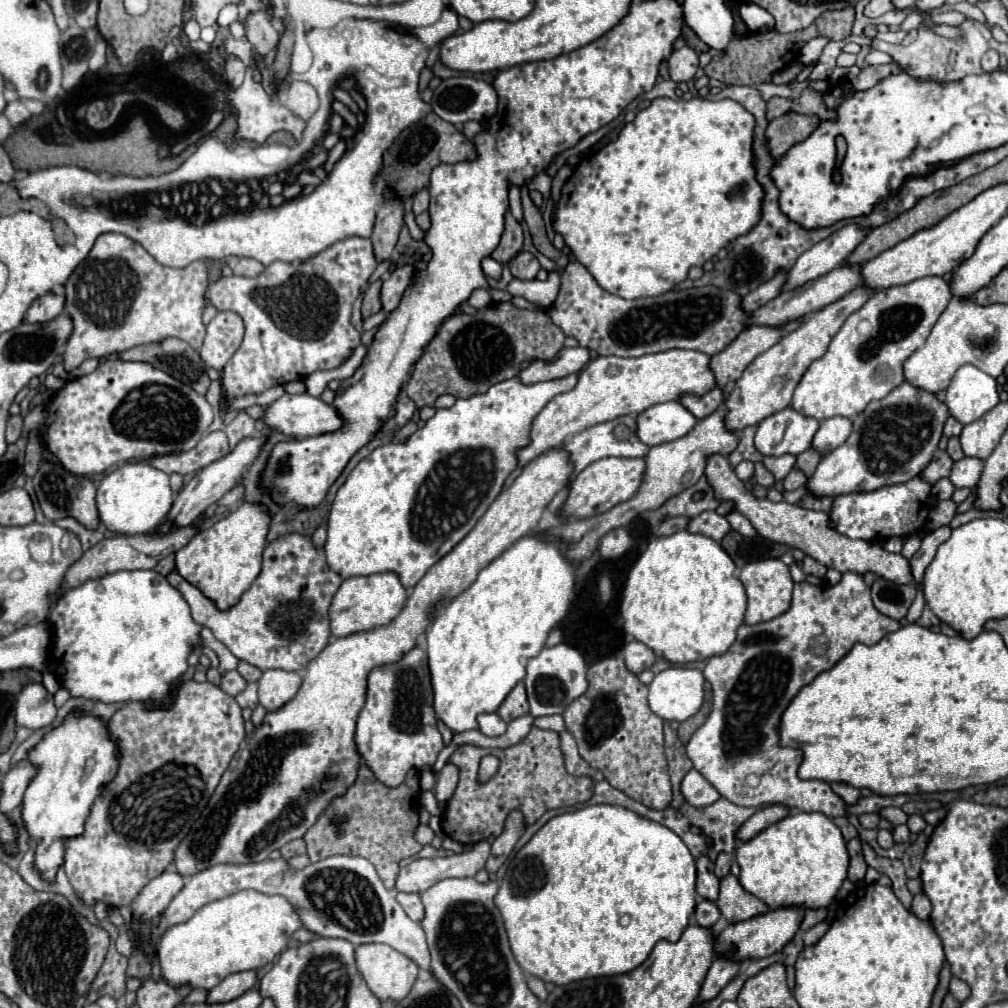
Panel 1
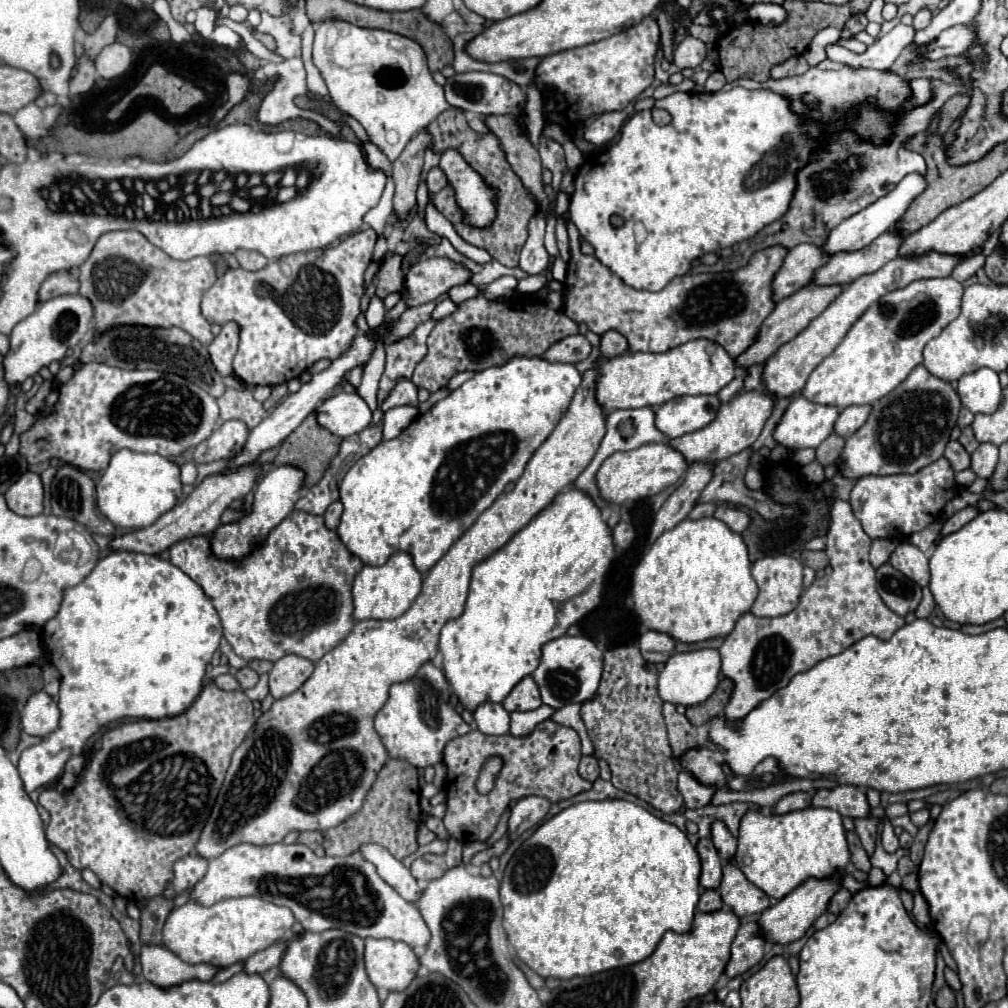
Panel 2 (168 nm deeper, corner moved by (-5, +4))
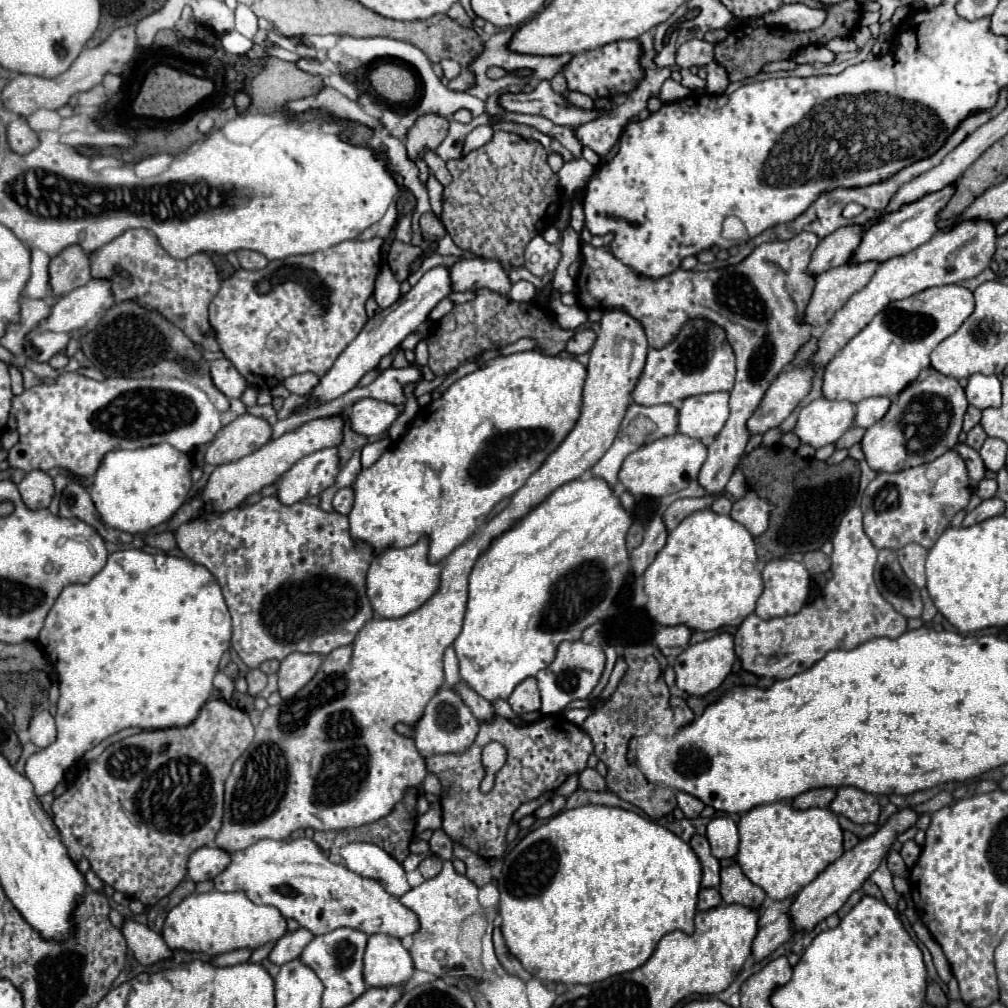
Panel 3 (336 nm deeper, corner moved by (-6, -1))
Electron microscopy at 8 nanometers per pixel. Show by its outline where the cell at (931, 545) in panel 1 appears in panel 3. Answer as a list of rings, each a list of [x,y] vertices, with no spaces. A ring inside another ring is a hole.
[[[997,498],[983,500],[973,512],[969,512],[969,514],[965,516],[965,520],[963,520],[961,526],[973,526],[973,524],[979,524],[979,522],[983,522],[983,520],[987,520],[987,518],[993,518],[993,516],[1003,514],[1003,510],[1005,510],[1005,506],[1003,506],[1001,500],[997,500]]]

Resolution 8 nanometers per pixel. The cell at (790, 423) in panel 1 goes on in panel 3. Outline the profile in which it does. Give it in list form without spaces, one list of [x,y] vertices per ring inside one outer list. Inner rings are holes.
[[[817,398],[803,406],[793,432],[801,444],[809,444],[815,450],[837,442],[845,430],[853,426],[853,404]]]

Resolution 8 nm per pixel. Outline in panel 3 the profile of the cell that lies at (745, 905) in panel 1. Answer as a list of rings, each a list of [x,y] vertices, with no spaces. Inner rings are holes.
[[[737,864],[721,870],[719,892],[725,904],[743,904],[751,910],[759,910],[765,902],[765,892],[755,886]]]

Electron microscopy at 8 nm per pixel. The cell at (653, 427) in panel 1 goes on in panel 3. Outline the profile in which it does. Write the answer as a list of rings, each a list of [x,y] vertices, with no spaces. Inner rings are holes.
[[[727,392],[685,398],[677,412],[679,432],[697,440],[715,438],[729,418],[727,400],[729,400]]]

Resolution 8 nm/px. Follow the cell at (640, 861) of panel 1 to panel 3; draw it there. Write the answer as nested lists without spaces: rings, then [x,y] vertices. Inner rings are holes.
[[[589,804],[581,808],[573,808],[573,810],[563,810],[557,816],[553,816],[549,822],[541,824],[537,830],[529,832],[503,860],[503,870],[501,870],[501,878],[497,880],[497,886],[501,892],[501,902],[499,902],[499,914],[503,918],[501,932],[509,952],[523,964],[523,968],[539,980],[563,982],[563,984],[593,984],[609,976],[631,972],[643,966],[653,954],[657,942],[665,934],[673,930],[681,930],[685,934],[693,932],[693,918],[697,912],[697,894],[701,888],[701,866],[699,866],[699,858],[695,856],[695,852],[691,850],[687,842],[683,842],[679,836],[675,836],[667,828],[655,824],[653,820],[623,808]]]

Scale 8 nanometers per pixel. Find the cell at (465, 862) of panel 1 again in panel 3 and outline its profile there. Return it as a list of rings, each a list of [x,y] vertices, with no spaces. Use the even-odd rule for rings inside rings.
[[[427,856],[421,864],[419,864],[419,872],[423,878],[435,878],[441,870],[441,858],[439,856]]]

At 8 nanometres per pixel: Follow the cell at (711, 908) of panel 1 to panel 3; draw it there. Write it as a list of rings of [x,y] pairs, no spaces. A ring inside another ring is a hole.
[[[701,888],[697,910],[711,910],[711,908],[717,908],[719,904],[721,904],[721,894],[715,888],[711,888],[711,890]]]

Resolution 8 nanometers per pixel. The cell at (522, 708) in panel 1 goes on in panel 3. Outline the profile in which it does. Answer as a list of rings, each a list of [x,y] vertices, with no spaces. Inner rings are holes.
[[[535,678],[523,680],[513,690],[513,694],[509,696],[507,702],[515,714],[527,714],[527,712],[541,710],[541,696],[539,696],[539,688],[537,688],[537,680]]]

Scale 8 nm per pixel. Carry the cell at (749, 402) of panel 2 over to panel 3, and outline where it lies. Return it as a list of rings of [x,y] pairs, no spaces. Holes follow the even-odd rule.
[[[797,366],[793,370],[781,372],[767,388],[759,408],[747,420],[747,432],[755,436],[779,426],[811,390],[813,374],[815,370],[811,366]]]

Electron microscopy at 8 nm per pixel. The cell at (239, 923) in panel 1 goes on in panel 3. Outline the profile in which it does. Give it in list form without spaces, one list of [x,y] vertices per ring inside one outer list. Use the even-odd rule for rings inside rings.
[[[205,892],[191,894],[177,904],[165,918],[163,940],[171,950],[219,956],[249,948],[257,950],[267,942],[277,942],[287,934],[287,920],[273,906],[257,906],[243,892]]]

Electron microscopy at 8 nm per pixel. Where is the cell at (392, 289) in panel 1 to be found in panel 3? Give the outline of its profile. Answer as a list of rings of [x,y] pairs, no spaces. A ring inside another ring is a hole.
[[[459,260],[449,266],[449,278],[453,292],[487,288],[507,296],[511,290],[511,282],[497,260]]]

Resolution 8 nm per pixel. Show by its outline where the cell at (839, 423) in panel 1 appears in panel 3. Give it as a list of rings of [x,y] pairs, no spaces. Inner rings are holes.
[[[867,398],[863,402],[855,404],[855,426],[867,430],[875,422],[883,418],[883,414],[889,410],[891,400],[889,398]]]

